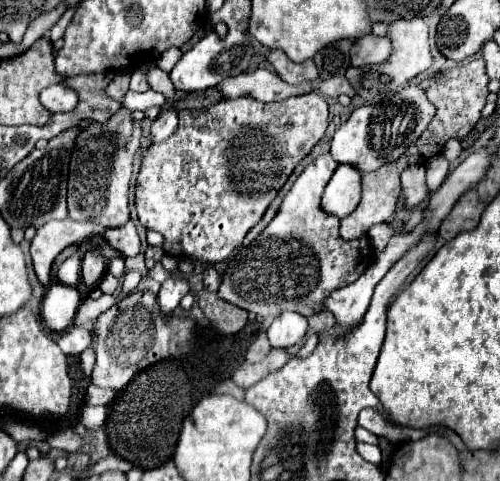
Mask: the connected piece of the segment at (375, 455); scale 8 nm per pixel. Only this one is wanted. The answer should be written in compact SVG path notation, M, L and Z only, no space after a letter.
M357 443L357 451L363 459L371 461L373 465L381 463L381 449L377 445L369 445L369 443Z

